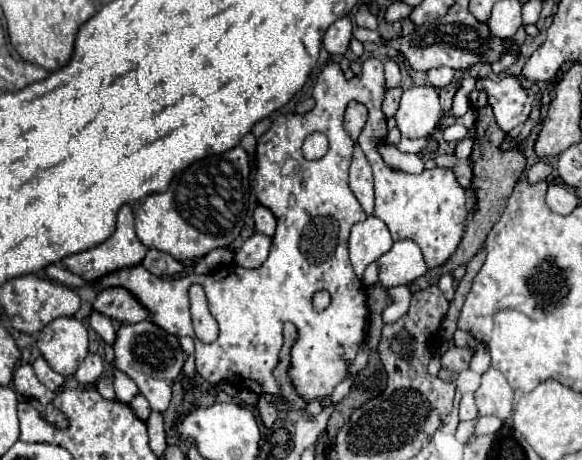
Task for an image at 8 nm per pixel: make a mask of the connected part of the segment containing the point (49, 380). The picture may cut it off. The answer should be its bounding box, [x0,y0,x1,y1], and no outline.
[34,357,64,391]

